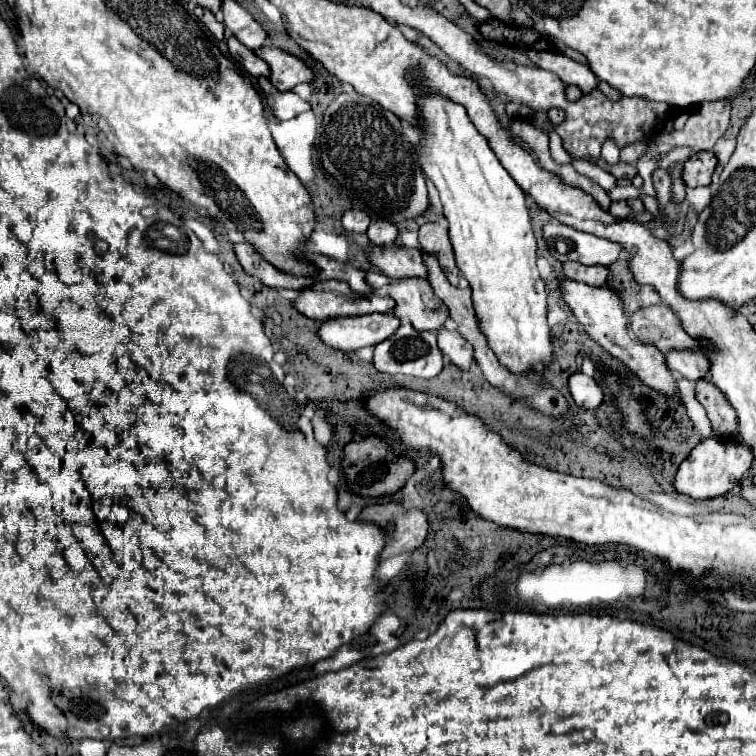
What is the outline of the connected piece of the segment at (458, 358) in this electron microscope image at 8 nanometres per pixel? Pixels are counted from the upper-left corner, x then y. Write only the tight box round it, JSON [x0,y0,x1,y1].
[436,329,474,369]

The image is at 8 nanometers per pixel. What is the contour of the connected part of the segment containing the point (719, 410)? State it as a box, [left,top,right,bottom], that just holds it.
[696,379,736,437]

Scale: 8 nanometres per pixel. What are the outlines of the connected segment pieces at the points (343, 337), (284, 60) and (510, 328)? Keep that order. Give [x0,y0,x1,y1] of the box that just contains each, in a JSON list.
[[318,313,400,351],[254,47,314,91],[418,95,554,375]]

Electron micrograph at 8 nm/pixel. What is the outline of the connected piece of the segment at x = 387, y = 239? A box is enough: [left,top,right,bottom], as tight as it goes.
[368,221,396,245]

